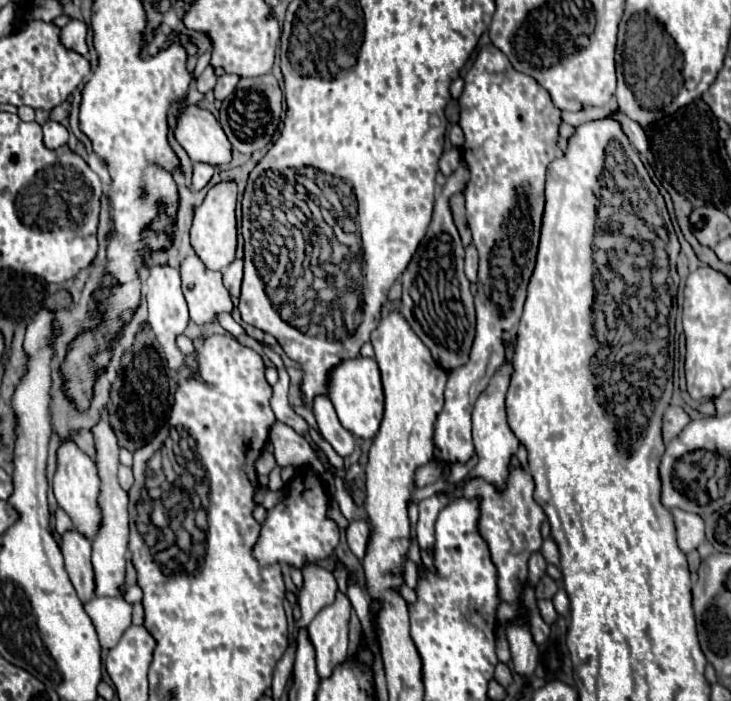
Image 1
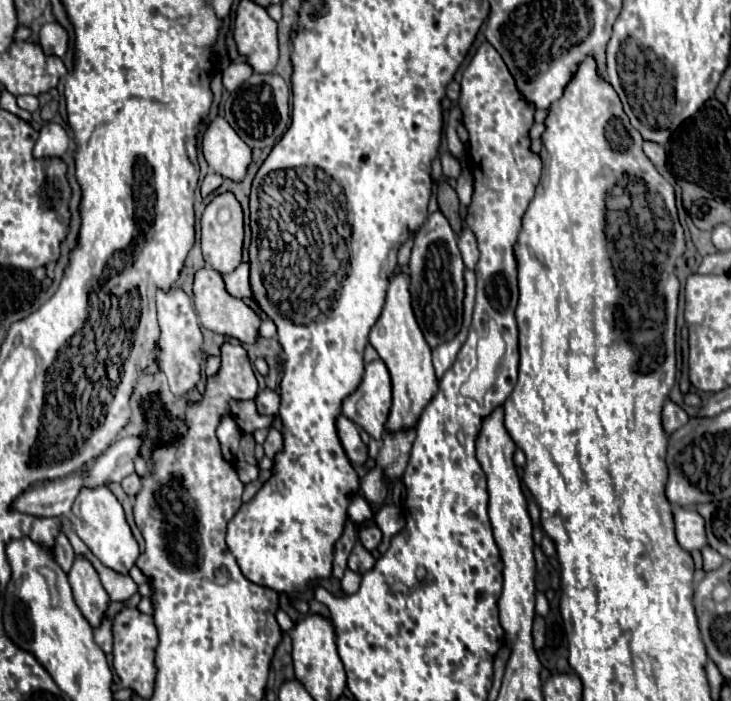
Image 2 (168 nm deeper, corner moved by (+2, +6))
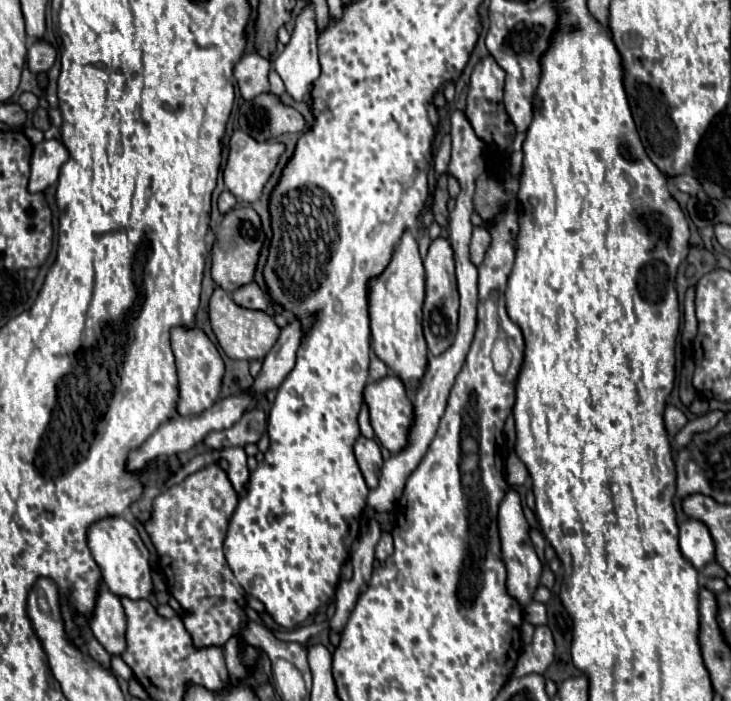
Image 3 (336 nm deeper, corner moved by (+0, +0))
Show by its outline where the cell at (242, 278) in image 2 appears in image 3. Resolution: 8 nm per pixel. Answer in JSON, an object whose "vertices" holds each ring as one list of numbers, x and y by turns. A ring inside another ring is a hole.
{"vertices":[[249,283,237,291,231,293,233,301,245,309,259,309,259,311,265,311,267,307,267,297,265,293,259,289,257,283]]}

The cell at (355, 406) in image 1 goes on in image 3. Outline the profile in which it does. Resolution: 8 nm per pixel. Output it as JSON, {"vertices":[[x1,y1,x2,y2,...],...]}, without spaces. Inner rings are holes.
{"vertices":[[385,377,377,383,371,383,365,387,365,401,369,405,371,411,371,425,375,429,377,439,381,441,381,445,385,449,389,449,391,453,399,453,407,447,409,443,409,431,413,427,413,401,409,399,407,387,399,377]]}

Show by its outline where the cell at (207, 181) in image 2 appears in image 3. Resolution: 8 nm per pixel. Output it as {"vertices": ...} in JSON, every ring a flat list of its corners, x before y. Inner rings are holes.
{"vertices":[[223,191,217,203,219,203,219,211,221,211,221,215,225,215,227,211,231,211,231,209,237,205,237,199,235,199,235,195,233,195,233,193]]}

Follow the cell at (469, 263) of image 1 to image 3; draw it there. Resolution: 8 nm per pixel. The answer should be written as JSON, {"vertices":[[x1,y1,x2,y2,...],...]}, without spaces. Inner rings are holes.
{"vertices":[[475,227,473,229,473,239,471,239,471,261,473,261,473,265,477,265,477,267,481,265,489,245,491,245,489,231,485,227]]}

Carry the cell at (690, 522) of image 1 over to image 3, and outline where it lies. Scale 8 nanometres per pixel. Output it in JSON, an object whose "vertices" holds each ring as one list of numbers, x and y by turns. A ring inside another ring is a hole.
{"vertices":[[687,519,679,525,679,549,697,569,715,559,715,543,711,533,697,519]]}

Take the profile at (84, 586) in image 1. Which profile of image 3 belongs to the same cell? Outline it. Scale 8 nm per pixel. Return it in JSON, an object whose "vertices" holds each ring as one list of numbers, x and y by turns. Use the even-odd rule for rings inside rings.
{"vertices":[[107,589,99,591,97,607,89,619,89,627,95,635,95,639,105,647,105,651,109,655,119,657,125,651,127,617,125,617,121,599,117,595,111,595,111,591,107,591]]}

